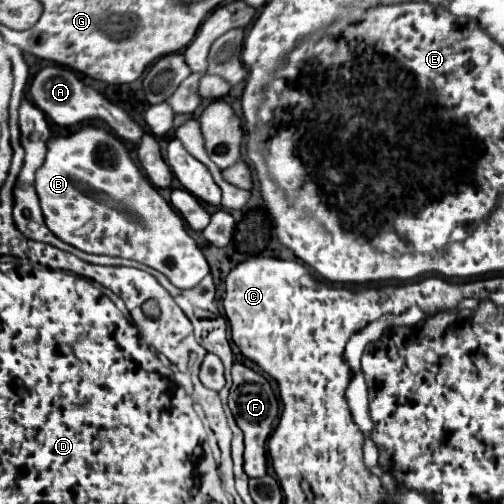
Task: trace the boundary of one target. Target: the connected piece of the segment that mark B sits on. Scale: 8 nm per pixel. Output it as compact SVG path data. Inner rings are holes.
M86 125L76 133L48 139L46 147L46 159L36 171L36 191L46 225L56 237L88 253L126 257L144 263L164 273L170 283L180 289L190 289L206 275L210 275L210 265L194 237L188 233L184 219L174 209L170 209L170 203L166 203L158 189L152 187L148 177L142 173L142 169L132 161L126 143L118 139L108 127ZM110 217L114 219L114 225L106 227Z

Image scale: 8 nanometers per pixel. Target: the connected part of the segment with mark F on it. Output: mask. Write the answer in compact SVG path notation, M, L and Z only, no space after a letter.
M234 363L232 367L232 389L230 389L230 397L228 397L228 407L234 413L234 419L238 423L238 427L244 431L244 443L246 443L246 451L244 451L244 471L248 477L264 477L266 475L266 441L272 433L272 425L278 417L278 399L272 391L270 381L256 373L254 369L246 367L244 363Z

